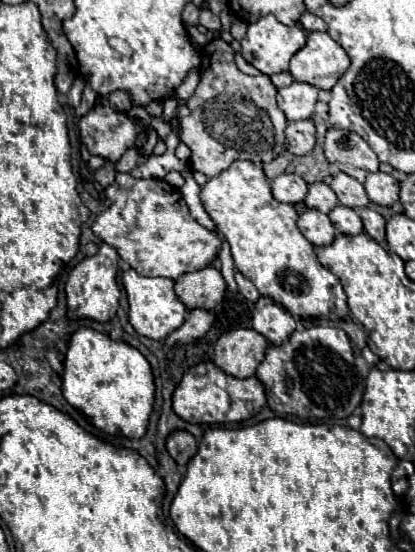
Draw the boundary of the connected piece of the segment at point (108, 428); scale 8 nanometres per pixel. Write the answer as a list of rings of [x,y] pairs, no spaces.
[[[93,328],[73,332],[63,360],[61,390],[65,400],[83,410],[105,434],[141,438],[147,430],[155,400],[153,374],[145,356],[127,342],[111,340]]]

